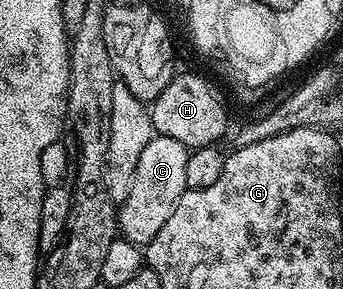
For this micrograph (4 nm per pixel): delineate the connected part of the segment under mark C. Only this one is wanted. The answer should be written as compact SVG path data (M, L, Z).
M154 136L151 142L141 151L141 160L137 163L137 171L133 171L133 187L129 187L129 195L125 195L123 204L117 209L117 229L123 238L140 247L146 247L153 235L165 227L169 215L173 215L173 207L188 190L185 183L185 163L189 150L177 139Z

